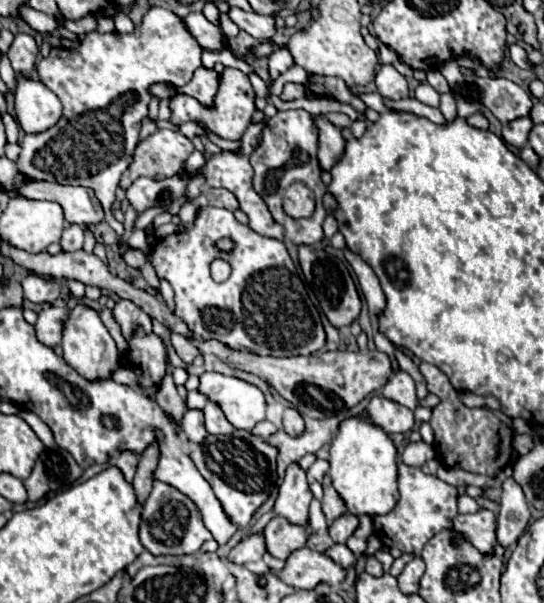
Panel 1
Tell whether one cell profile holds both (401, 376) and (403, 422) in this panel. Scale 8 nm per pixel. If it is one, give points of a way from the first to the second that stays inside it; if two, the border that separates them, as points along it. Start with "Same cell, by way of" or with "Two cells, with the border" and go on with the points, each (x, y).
Two cells, with the border (381, 392), (384, 397), (387, 397), (389, 400), (396, 401), (397, 404), (404, 405), (405, 408), (411, 409), (414, 412)

